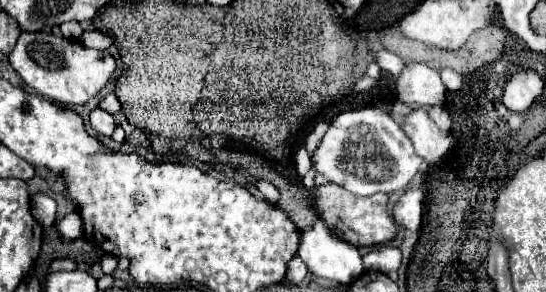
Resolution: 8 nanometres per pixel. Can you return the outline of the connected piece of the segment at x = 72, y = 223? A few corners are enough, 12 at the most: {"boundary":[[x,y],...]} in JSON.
{"boundary":[[73,214],[57,222],[61,238],[75,240],[81,236],[81,218]]}

